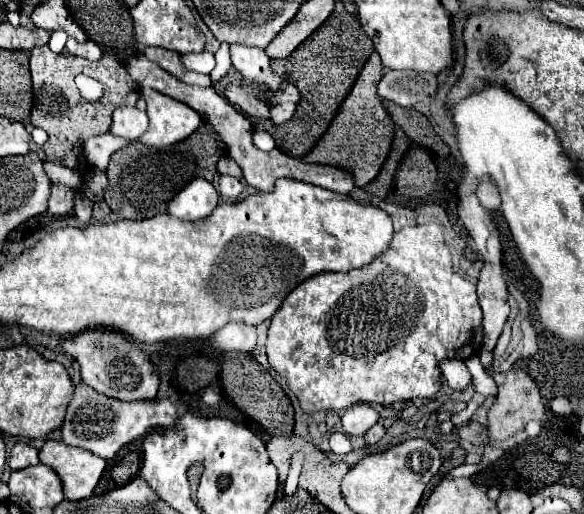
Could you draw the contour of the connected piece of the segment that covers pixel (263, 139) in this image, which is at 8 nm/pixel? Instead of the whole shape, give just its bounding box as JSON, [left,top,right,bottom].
[253,130,275,152]

